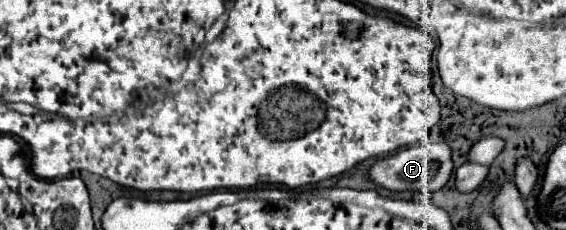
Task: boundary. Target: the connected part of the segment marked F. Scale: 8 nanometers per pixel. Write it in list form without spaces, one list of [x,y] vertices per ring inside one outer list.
[[[421,141],[415,147],[401,149],[395,155],[389,155],[385,159],[379,159],[371,171],[369,177],[389,189],[389,191],[439,191],[453,173],[453,157],[451,147],[447,143],[433,143],[433,141]]]

